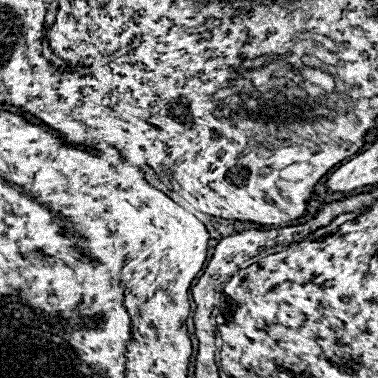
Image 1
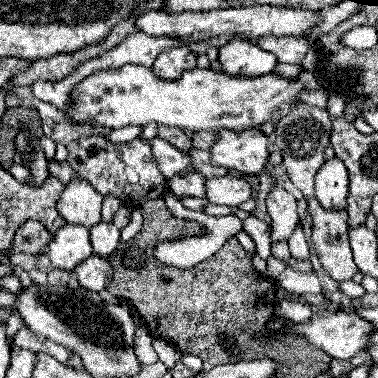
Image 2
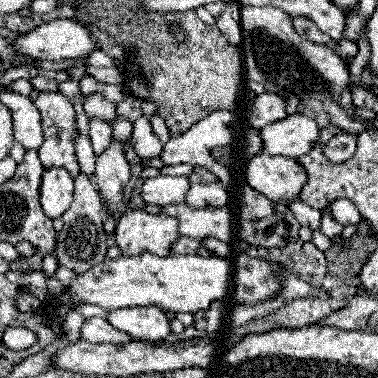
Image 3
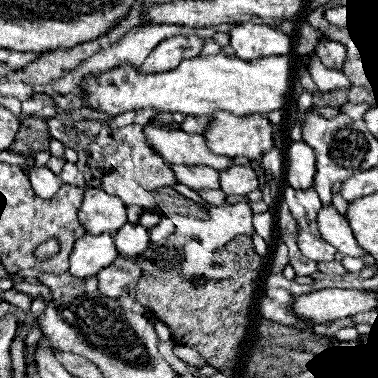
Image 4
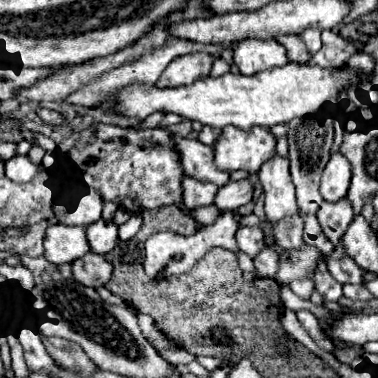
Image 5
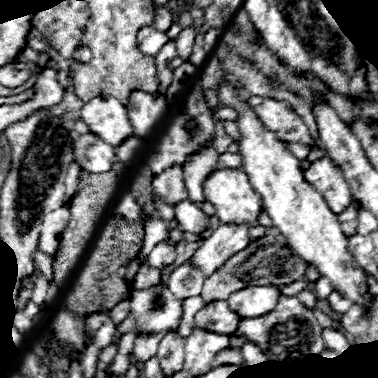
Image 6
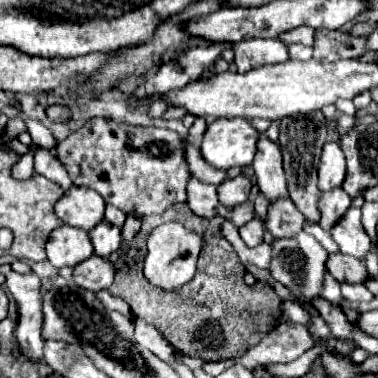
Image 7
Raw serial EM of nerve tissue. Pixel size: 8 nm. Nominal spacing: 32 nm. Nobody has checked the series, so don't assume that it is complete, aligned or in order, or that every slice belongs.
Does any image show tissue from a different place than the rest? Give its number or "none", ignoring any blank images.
1

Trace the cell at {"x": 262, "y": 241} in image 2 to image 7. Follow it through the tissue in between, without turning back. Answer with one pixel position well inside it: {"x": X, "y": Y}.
{"x": 252, "y": 234}

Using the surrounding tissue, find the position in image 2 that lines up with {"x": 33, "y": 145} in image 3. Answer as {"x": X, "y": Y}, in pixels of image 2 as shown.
{"x": 354, "y": 225}

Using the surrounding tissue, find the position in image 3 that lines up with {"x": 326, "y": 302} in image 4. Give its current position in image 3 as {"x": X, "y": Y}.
{"x": 56, "y": 44}

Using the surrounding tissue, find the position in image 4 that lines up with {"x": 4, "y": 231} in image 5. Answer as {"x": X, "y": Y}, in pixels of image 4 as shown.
{"x": 30, "y": 250}

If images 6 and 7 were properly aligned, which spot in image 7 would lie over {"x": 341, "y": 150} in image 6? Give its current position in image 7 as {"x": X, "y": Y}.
{"x": 232, "y": 27}

